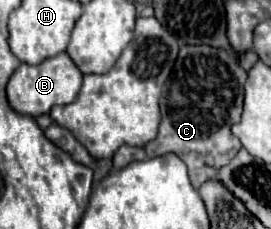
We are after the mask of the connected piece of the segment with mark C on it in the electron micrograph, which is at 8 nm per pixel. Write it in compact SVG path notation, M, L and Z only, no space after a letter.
M182 46L174 70L162 88L160 132L156 140L146 146L148 154L162 156L174 152L188 166L194 188L214 178L216 170L226 166L242 148L238 138L232 136L230 126L242 116L244 80L246 72L230 52L210 46Z

